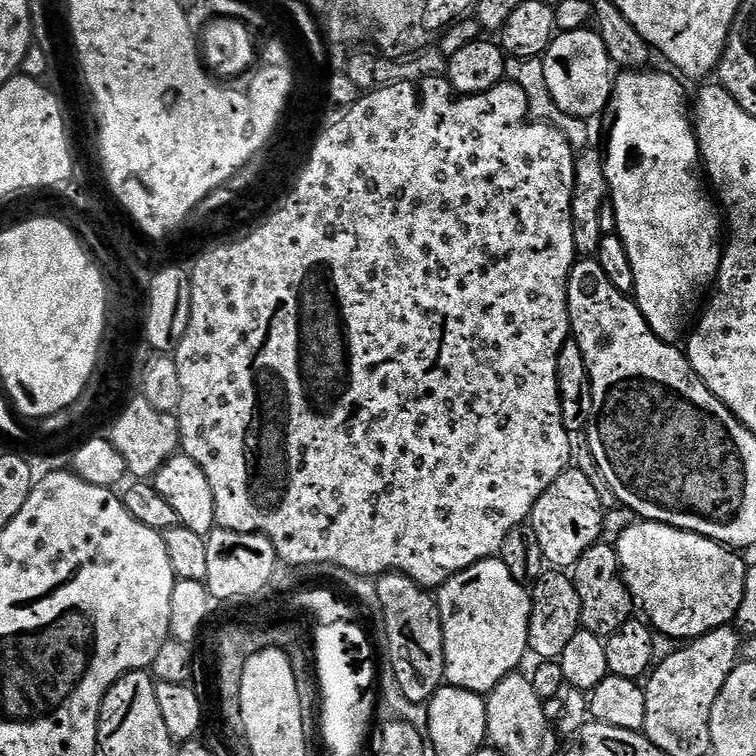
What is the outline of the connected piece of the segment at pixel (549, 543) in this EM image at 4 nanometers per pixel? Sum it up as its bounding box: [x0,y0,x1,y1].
[530,466,604,570]

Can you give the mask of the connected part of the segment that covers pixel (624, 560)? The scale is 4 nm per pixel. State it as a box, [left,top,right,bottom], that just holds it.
[614,520,748,642]

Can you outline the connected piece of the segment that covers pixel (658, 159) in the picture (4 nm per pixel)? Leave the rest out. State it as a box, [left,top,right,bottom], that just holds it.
[604,70,722,342]

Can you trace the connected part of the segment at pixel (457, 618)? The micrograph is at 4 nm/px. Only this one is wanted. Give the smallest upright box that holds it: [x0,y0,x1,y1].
[438,558,532,692]

